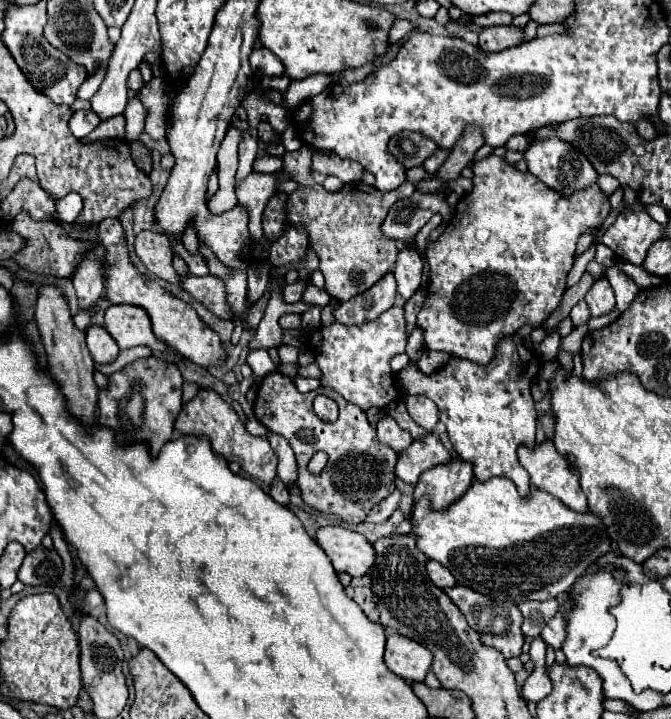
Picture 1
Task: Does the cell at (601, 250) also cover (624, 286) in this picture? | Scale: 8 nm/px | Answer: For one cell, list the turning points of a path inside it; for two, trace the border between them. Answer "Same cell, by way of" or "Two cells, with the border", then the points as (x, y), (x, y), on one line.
Two cells, with the border (594, 260), (607, 267), (613, 266), (616, 263)

